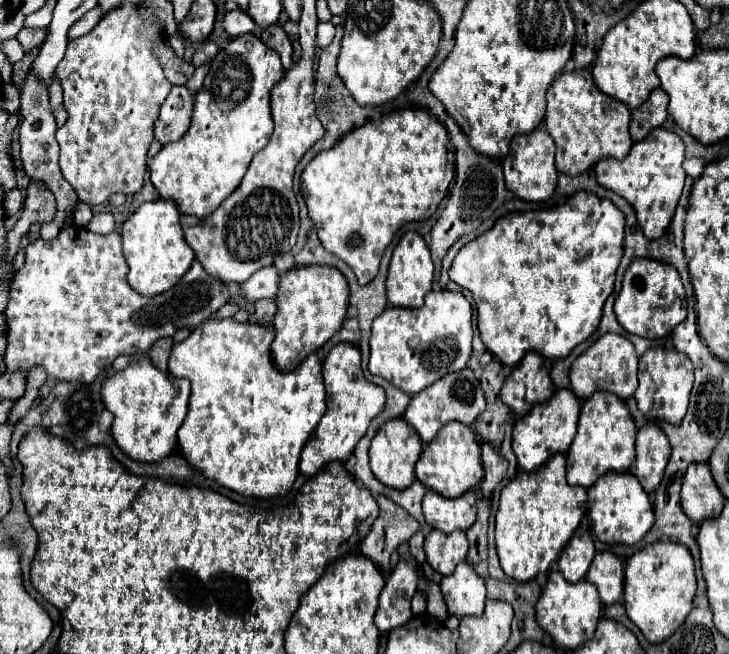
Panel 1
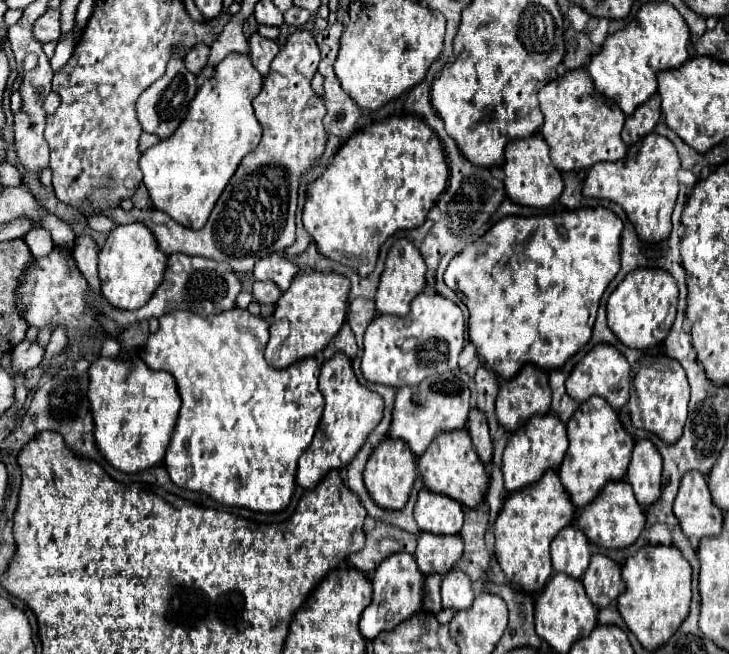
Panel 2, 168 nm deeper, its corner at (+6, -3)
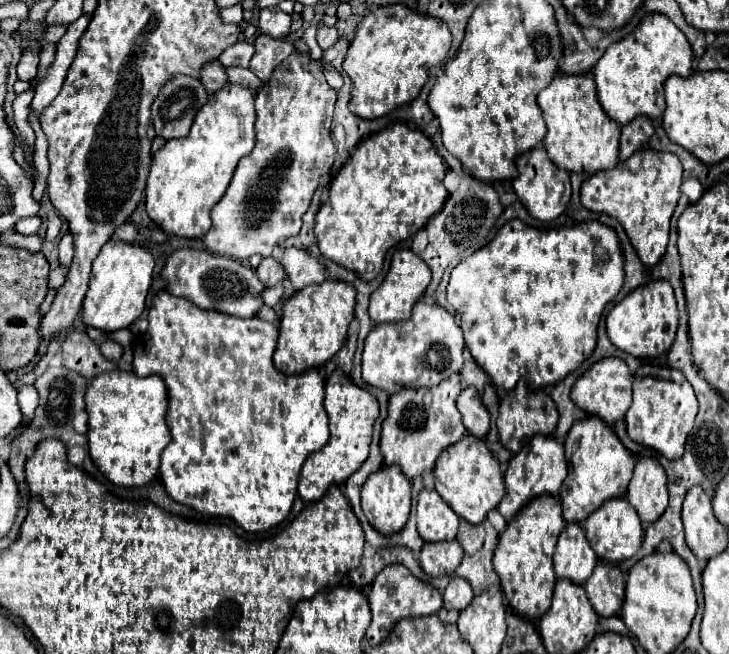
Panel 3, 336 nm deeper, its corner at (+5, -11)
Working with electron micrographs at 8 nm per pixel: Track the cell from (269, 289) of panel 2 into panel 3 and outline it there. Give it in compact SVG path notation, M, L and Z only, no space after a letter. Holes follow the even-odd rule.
M268 257L268 259L262 259L260 267L256 269L256 275L258 279L264 283L266 289L278 285L280 281L284 281L284 271L280 271L280 265L276 263L274 257Z

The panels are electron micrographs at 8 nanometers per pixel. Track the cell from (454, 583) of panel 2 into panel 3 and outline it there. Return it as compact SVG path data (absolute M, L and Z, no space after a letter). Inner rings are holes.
M452 577L450 585L444 591L444 609L456 609L462 611L470 605L470 601L474 599L472 595L472 587L466 579L460 577Z

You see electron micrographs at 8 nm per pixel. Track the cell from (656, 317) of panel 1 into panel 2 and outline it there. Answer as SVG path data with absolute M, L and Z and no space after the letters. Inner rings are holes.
M639 269L619 283L607 301L607 323L615 337L631 349L659 345L671 331L677 313L677 283L667 271Z

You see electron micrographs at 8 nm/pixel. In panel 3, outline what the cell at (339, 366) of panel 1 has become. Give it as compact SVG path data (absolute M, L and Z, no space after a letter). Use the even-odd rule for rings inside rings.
M336 369L326 381L324 407L330 421L330 439L320 451L312 453L302 465L298 493L304 501L320 499L320 495L324 495L324 491L330 485L344 483L364 463L372 443L372 425L380 413L376 397L354 385L342 369Z

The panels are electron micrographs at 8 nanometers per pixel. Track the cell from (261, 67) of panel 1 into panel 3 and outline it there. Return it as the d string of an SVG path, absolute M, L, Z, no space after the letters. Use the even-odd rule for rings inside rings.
M236 83L212 93L186 139L172 139L152 157L146 211L168 235L196 239L210 229L210 211L226 193L238 161L256 145L254 91Z

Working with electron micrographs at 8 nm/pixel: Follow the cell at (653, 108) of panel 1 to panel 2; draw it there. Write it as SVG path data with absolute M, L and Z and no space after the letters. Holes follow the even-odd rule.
M653 95L647 103L639 105L635 113L625 119L625 127L621 131L621 139L625 141L625 145L633 145L639 139L643 139L643 135L649 135L659 123L659 117L661 117L661 99L659 95Z

